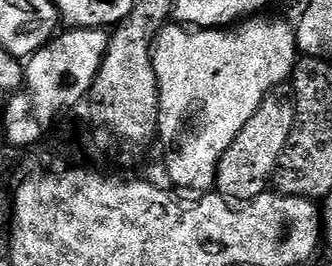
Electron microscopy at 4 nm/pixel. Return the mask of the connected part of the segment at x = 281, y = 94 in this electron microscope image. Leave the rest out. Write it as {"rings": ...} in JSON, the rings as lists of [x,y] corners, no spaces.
{"rings":[[[274,90],[259,102],[259,110],[251,114],[247,126],[239,130],[235,142],[231,142],[223,158],[219,158],[215,188],[220,195],[230,202],[244,202],[267,191],[283,154],[283,146],[287,146],[287,138],[291,138],[296,112],[294,97],[285,90]]]}

